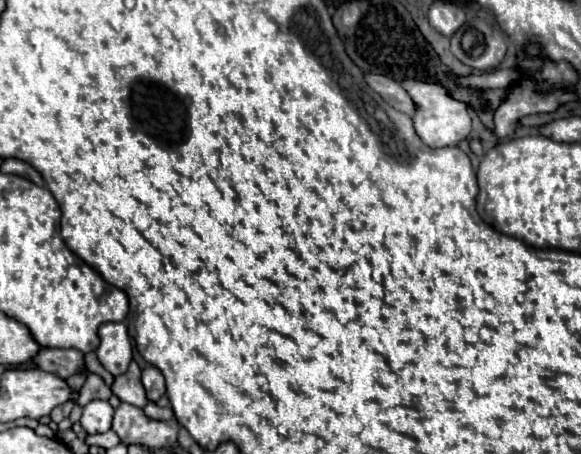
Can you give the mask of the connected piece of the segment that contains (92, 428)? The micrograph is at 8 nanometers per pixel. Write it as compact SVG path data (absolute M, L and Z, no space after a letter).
M92 400L90 404L84 406L80 424L88 434L102 434L110 430L112 416L114 416L114 408L106 400Z

